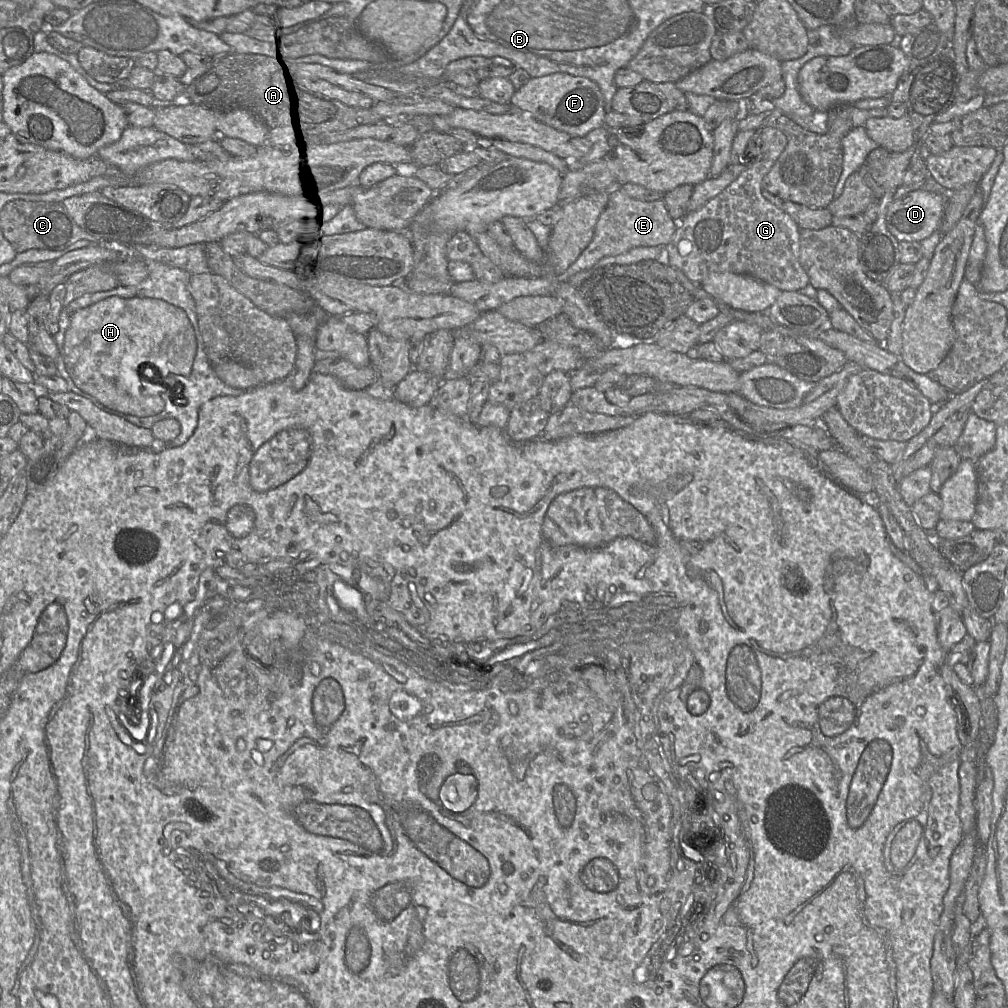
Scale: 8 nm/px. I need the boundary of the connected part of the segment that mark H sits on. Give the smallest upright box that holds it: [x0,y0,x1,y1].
[56,296,248,452]

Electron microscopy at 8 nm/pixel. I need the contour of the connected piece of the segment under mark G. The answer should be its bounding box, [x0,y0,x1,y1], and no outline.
[665,128,810,291]

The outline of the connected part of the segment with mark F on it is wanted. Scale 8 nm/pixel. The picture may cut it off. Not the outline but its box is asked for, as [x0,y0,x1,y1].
[513,73,605,137]

